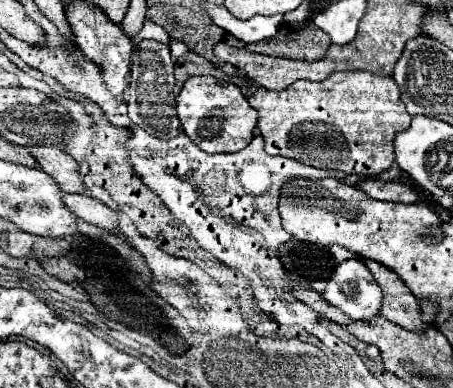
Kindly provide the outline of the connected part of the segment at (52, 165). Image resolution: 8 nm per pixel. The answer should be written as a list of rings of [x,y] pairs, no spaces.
[[[30,147],[32,157],[40,163],[40,169],[56,179],[56,183],[62,187],[64,193],[80,193],[84,195],[88,189],[82,181],[82,175],[78,171],[78,163],[58,147]]]

